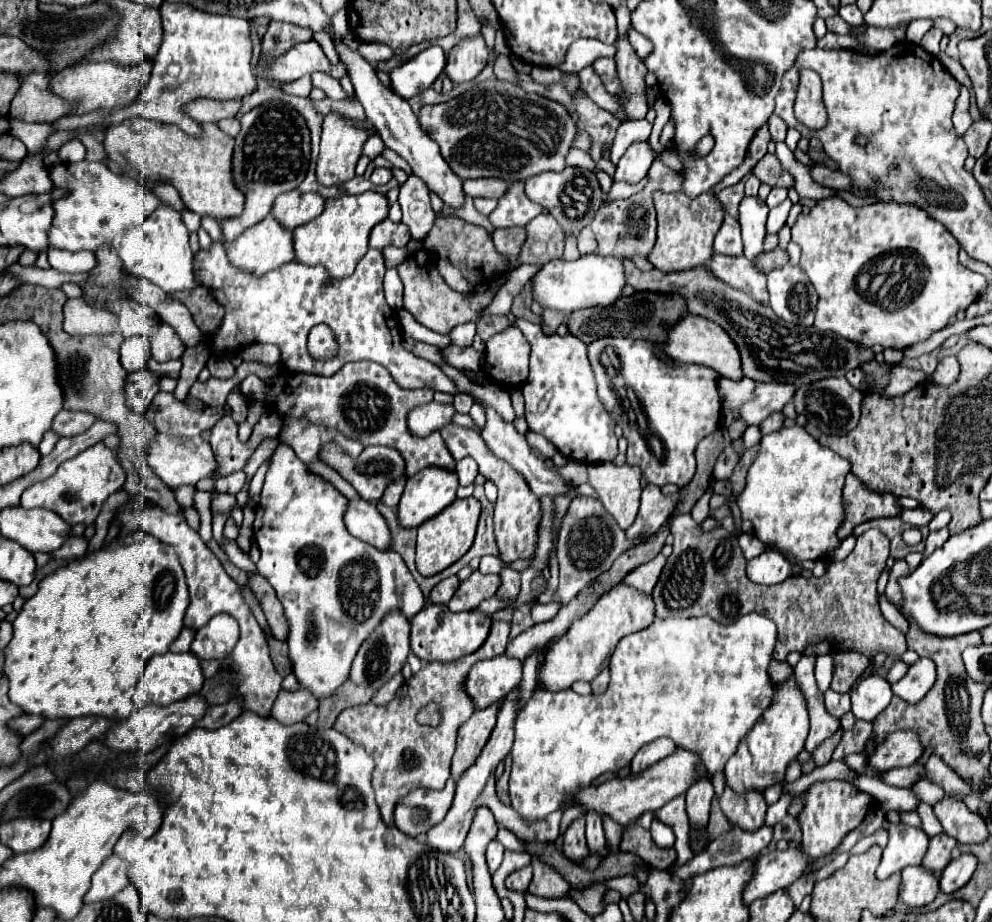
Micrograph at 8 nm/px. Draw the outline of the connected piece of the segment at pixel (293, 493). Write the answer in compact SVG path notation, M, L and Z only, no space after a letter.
M279 444L271 456L261 500L254 507L253 532L261 550L257 570L269 580L283 604L289 622L289 658L293 660L293 672L299 684L317 698L333 694L349 678L349 668L359 646L389 610L399 608L407 618L413 618L425 604L417 582L399 554L365 546L365 542L353 538L345 524L341 524L345 502L347 498L323 478L311 474L289 446Z

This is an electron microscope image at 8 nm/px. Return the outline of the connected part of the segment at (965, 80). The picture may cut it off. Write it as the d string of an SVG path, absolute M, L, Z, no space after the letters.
M941 51L937 57L939 61L941 61L943 66L945 66L945 69L948 70L963 86L968 87L969 92L971 92L971 80L968 77L968 74L965 69L961 66L959 60L955 60L947 56L947 54L945 54L945 52L943 51Z

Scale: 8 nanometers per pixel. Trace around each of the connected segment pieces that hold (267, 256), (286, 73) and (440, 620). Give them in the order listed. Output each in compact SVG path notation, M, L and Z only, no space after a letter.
M269 214L261 224L245 230L239 238L235 238L231 244L227 244L227 256L229 256L229 262L237 268L243 268L251 274L267 274L269 270L277 268L277 266L283 266L287 262L293 262L293 254L295 254L295 248L293 248L293 232L283 228L275 218L273 214Z
M315 40L293 46L287 54L267 62L267 68L269 68L269 78L273 80L275 86L281 86L285 82L295 82L301 76L313 74L313 72L325 72L333 78L347 76L347 70L343 68L343 64L337 64L337 66L329 64L321 46Z
M425 604L425 608L411 620L411 650L421 660L453 662L461 656L473 654L483 646L491 630L491 618L481 610L451 614L445 606Z

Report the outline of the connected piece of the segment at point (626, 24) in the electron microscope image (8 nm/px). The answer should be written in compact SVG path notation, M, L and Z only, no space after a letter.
M623 2L616 10L615 16L617 20L618 38L624 36L631 27L630 10L625 2Z

